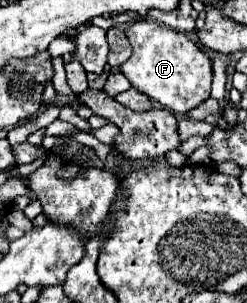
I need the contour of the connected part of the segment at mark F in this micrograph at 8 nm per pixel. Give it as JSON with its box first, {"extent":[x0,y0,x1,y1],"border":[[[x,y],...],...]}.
{"extent":[120,19,212,113],"border":[[[144,19],[130,25],[126,35],[132,43],[132,57],[124,63],[126,69],[120,65],[120,73],[126,75],[132,87],[174,113],[186,113],[210,97],[212,59],[208,51],[194,43],[186,33]]]}

